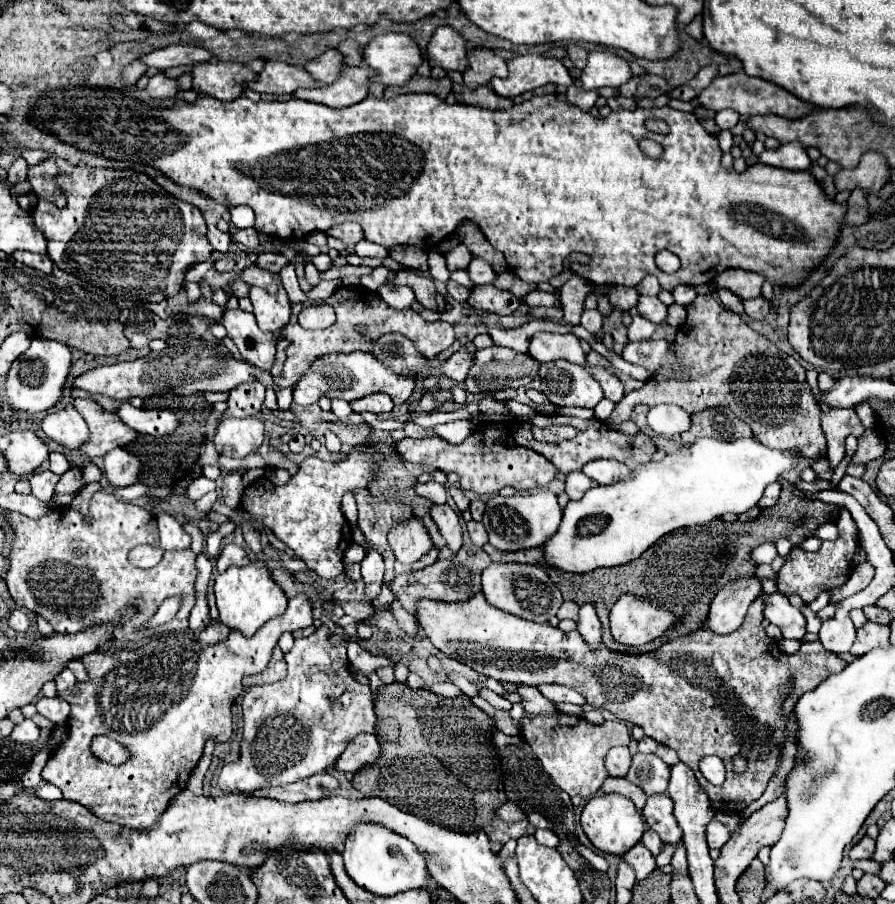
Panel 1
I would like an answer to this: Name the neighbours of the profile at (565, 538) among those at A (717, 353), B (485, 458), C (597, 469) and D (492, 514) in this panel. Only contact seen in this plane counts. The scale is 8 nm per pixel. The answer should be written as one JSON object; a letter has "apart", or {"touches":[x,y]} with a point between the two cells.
{"A":{"touches":[778,449]},"B":"apart","C":{"touches":[614,482]},"D":{"touches":[557,528]}}

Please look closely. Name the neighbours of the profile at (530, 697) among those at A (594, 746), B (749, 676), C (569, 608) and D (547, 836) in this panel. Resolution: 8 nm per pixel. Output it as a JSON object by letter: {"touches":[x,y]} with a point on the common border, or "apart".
{"A":{"touches":[540,713]},"B":{"touches":[526,684]},"C":"apart","D":"apart"}

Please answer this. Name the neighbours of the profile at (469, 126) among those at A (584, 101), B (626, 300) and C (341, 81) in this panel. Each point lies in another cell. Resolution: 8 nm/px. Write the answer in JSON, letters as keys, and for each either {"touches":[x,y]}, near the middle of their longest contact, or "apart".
{"A":{"touches":[576,106]},"B":{"touches":[622,285]},"C":{"touches":[329,106]}}

